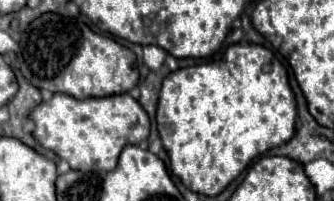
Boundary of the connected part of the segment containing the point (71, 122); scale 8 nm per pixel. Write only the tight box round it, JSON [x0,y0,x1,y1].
[30,93,150,171]

